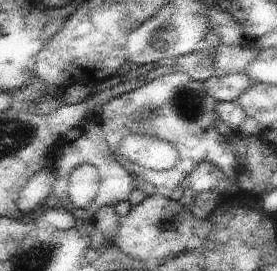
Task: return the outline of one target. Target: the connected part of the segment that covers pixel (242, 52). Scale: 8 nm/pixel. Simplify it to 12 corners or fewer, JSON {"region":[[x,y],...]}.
{"region":[[218,45],[215,76],[245,71],[259,48]]}

